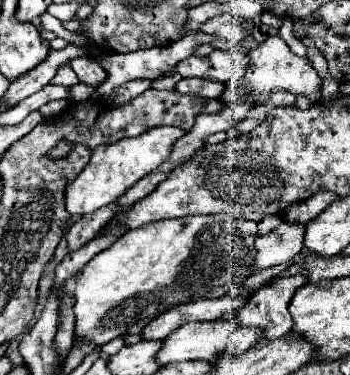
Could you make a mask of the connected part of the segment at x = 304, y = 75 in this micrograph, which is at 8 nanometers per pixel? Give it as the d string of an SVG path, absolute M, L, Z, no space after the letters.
M269 37L259 47L255 47L249 53L249 57L251 57L251 63L247 67L245 77L241 81L229 83L225 87L225 91L223 91L225 105L233 105L239 99L251 99L253 101L251 107L257 107L257 105L263 105L275 89L289 91L289 93L295 93L295 95L305 95L311 101L319 101L319 97L321 97L321 79L319 79L317 71L311 67L311 63L305 57L295 55L281 37Z

